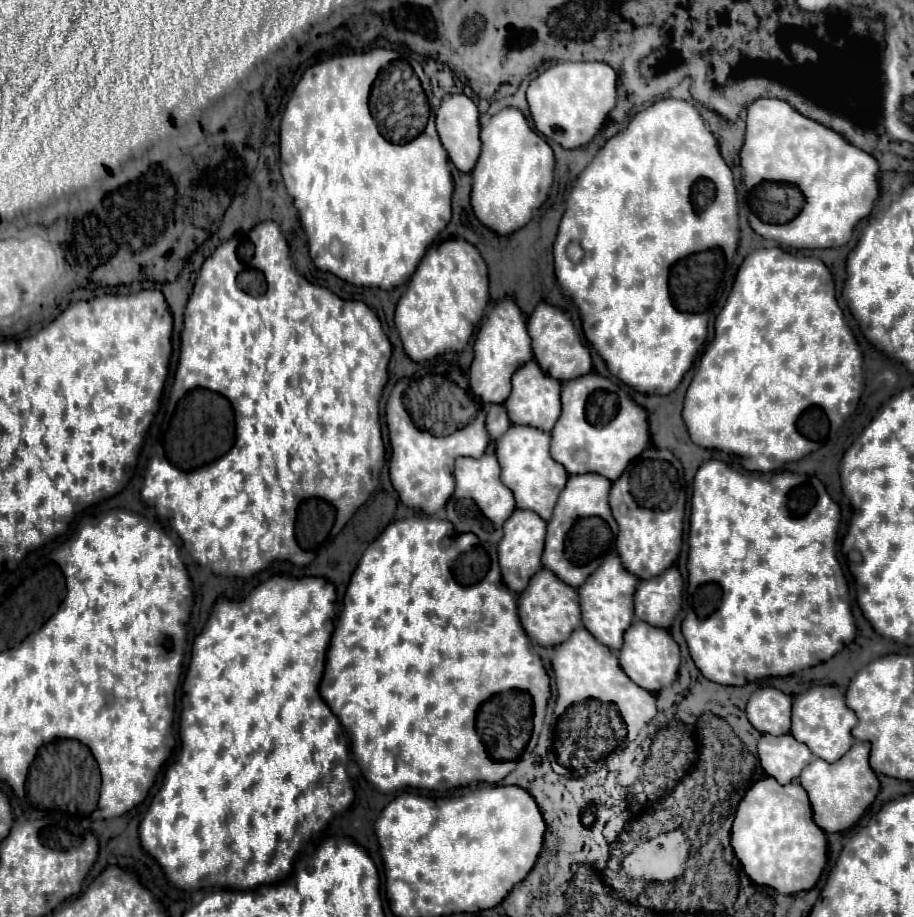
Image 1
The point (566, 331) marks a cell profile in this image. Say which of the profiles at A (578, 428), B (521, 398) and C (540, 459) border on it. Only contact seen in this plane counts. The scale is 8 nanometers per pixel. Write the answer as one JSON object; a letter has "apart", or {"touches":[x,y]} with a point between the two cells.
{"A":{"touches":[576,377]},"B":{"touches":[545,372]},"C":"apart"}

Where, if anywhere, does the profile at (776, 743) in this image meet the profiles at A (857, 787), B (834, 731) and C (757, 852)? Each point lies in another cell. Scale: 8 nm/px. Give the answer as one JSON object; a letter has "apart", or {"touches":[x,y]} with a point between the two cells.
{"A":{"touches":[804,767]},"B":{"touches":[803,743]},"C":{"touches":[779,782]}}

